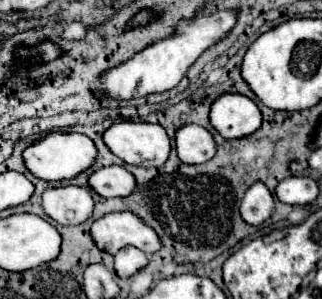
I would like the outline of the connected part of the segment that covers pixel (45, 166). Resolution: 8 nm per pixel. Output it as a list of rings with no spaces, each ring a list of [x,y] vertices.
[[[52,131],[44,135],[42,139],[34,141],[22,151],[22,159],[26,167],[30,169],[32,175],[44,181],[60,181],[60,179],[72,179],[78,173],[86,171],[94,159],[96,159],[96,147],[92,139],[88,139],[82,133],[62,133],[62,131]]]

